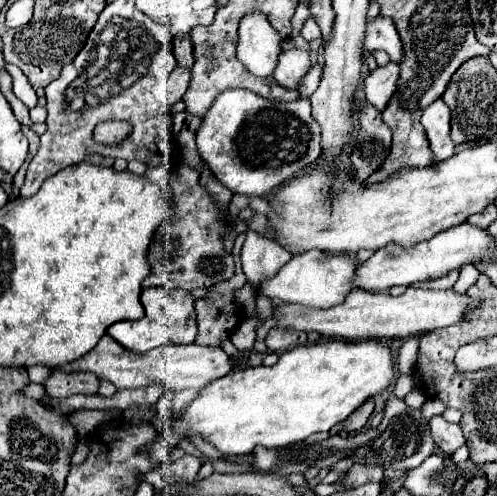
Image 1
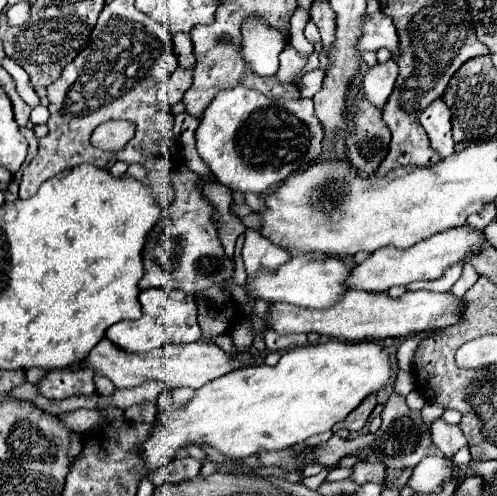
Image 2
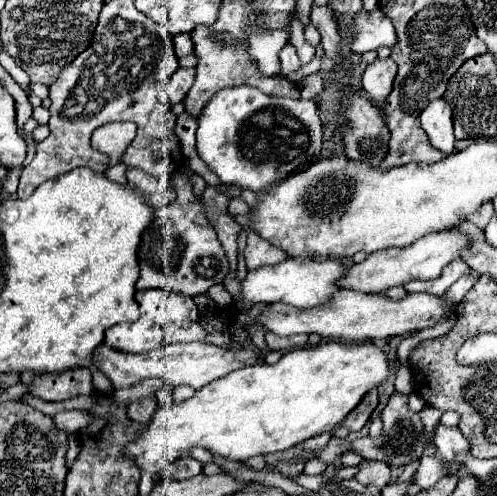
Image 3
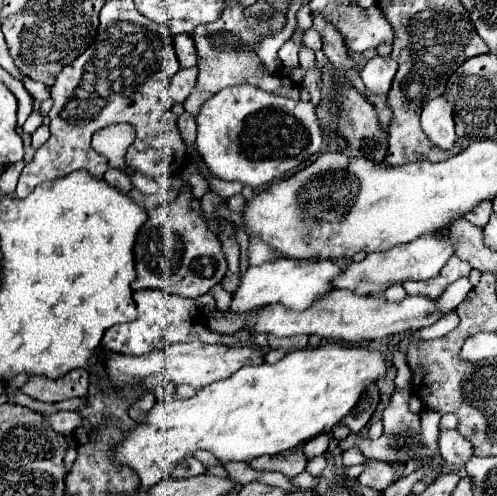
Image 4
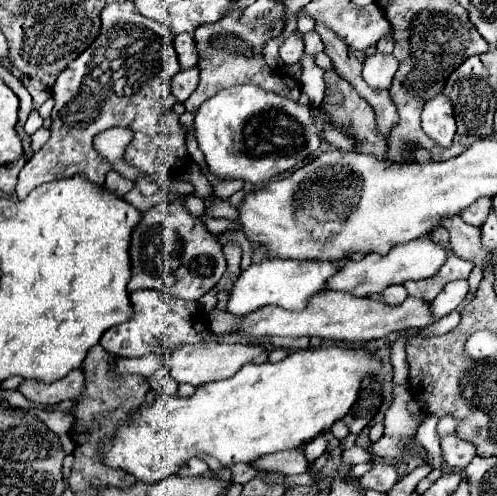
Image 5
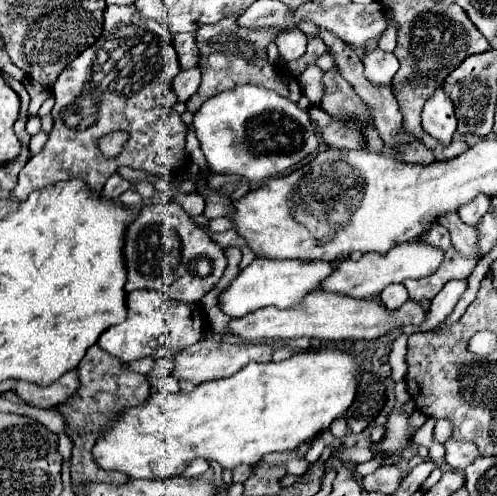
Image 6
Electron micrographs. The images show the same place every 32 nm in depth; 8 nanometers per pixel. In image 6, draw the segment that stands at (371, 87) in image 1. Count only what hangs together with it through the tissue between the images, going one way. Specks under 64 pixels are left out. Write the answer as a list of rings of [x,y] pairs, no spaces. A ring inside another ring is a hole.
[[[372,50],[364,54],[364,76],[370,80],[370,84],[376,86],[390,86],[396,70],[398,70],[398,60],[392,52],[382,52],[382,50]]]

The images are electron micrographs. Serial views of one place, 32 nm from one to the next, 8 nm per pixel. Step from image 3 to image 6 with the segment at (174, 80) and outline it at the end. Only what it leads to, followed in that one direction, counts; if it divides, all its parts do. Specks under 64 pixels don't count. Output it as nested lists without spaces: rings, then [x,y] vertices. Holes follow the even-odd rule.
[[[190,68],[190,70],[180,70],[176,78],[172,80],[172,88],[178,96],[178,102],[186,102],[200,86],[200,68]]]

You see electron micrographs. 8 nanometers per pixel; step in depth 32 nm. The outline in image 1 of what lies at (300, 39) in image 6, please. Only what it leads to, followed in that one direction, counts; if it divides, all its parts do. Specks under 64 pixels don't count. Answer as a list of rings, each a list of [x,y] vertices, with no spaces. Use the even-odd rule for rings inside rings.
[[[288,48],[280,56],[272,78],[280,86],[298,92],[298,98],[302,98],[300,86],[302,86],[302,78],[308,74],[308,70],[310,70],[310,56],[308,56],[308,52],[306,50],[298,50],[298,48]]]

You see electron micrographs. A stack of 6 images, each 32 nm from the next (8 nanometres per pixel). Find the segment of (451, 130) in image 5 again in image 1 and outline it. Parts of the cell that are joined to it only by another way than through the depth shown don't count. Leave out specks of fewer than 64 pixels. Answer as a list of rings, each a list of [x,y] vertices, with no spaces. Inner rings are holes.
[[[436,100],[434,104],[430,104],[424,110],[420,122],[426,128],[434,164],[450,158],[454,154],[454,142],[450,140],[450,108],[444,104],[444,100]]]

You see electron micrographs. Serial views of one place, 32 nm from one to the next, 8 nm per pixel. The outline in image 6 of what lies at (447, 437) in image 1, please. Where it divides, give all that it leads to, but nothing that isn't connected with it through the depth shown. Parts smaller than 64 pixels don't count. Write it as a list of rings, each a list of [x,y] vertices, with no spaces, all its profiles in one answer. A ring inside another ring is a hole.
[[[452,436],[444,442],[444,448],[446,448],[446,456],[444,456],[446,462],[456,470],[464,470],[468,464],[472,464],[480,456],[476,444],[460,442],[460,440],[454,440]]]

